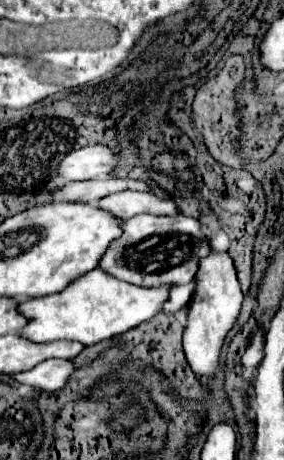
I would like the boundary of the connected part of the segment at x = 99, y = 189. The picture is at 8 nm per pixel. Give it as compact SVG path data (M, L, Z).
M105 179L105 181L75 181L75 183L67 183L61 191L65 195L65 201L77 201L77 203L97 203L99 199L111 195L111 193L119 193L119 191L151 191L151 187L145 181L139 179Z

